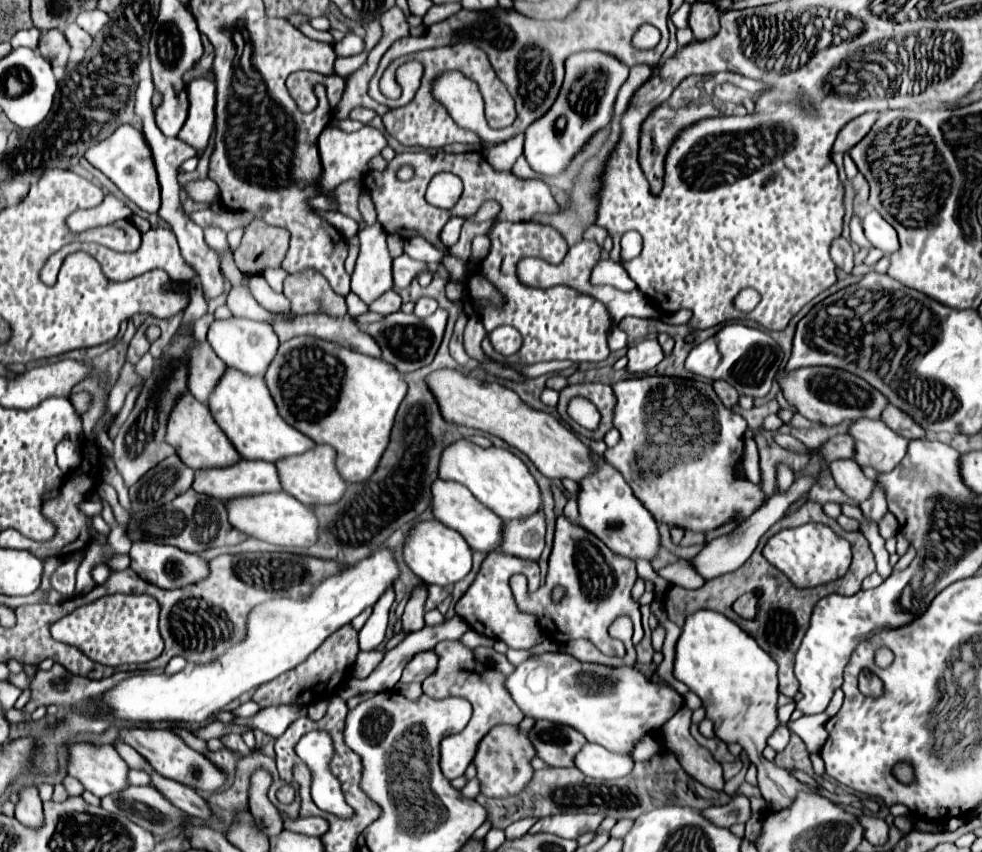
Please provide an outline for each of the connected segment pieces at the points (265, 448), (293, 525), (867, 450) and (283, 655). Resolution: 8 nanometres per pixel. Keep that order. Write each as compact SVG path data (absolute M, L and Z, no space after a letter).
M226 367L224 375L220 377L218 385L208 397L208 407L218 427L224 429L224 435L244 459L262 459L274 463L280 457L288 457L312 449L314 441L310 441L300 431L284 423L284 419L280 419L278 409L262 377L252 377L238 369Z
M284 491L276 493L262 493L262 495L250 495L250 497L234 497L224 501L228 509L228 521L234 529L248 537L262 539L272 545L282 547L308 547L316 543L318 533L318 521L310 507L296 501L292 495Z
M866 417L852 421L848 435L854 439L854 461L878 473L892 471L902 461L908 447L908 439L888 429L882 421Z
M380 549L374 555L366 557L364 561L354 563L352 567L348 567L344 573L336 575L336 577L328 577L326 581L322 581L306 599L276 599L276 601L268 601L262 607L254 609L248 617L248 635L246 639L236 645L236 649L230 649L228 653L224 653L222 657L218 657L216 661L208 663L208 665L194 665L194 667L186 667L184 671L168 677L168 675L134 675L126 681L122 681L120 685L116 685L114 689L104 693L104 701L106 705L112 709L112 715L128 721L128 723L144 723L144 721L186 721L186 723L208 723L208 719L216 713L220 713L220 709L224 709L230 701L238 699L242 693L260 687L262 683L268 683L276 677L280 677L282 673L294 669L296 665L300 665L310 653L314 653L326 637L330 637L336 629L340 629L342 625L350 623L356 615L360 615L366 607L374 605L380 595L384 593L386 587L394 585L394 579L398 577L398 565L396 559L390 551Z

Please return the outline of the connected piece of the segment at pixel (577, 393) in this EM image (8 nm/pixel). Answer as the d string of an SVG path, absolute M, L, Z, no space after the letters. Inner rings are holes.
M582 383L582 385L568 385L568 387L564 387L564 389L560 391L560 399L558 399L556 409L558 409L560 417L564 419L564 423L570 425L572 431L576 431L576 433L580 433L580 435L584 435L584 437L588 437L588 439L600 441L600 439L604 439L606 431L612 427L614 405L616 405L616 397L614 397L614 391L612 391L610 385L602 385L602 383ZM572 397L586 397L586 399L590 399L590 401L596 405L596 409L598 409L600 415L602 415L600 425L598 425L596 431L588 431L588 429L580 427L578 423L574 423L574 421L570 419L570 415L566 413L566 405L568 405L568 401L570 401Z

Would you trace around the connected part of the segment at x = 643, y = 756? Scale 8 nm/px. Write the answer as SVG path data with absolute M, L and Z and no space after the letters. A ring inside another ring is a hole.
M644 737L644 741L640 743L640 745L636 745L636 749L634 749L634 763L638 763L638 761L648 761L648 759L652 759L654 755L656 755L656 751L660 749L660 745L656 743L656 739L654 737Z

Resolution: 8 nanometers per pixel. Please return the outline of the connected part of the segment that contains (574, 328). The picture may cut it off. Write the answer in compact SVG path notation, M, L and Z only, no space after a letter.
M500 221L496 223L490 233L490 251L478 265L478 273L490 281L504 297L504 305L484 305L480 321L490 333L492 329L500 325L512 325L522 335L522 347L518 353L504 357L494 351L488 337L482 341L482 351L494 359L494 361L510 361L510 363L540 363L540 361L552 361L552 359L568 359L572 363L584 363L584 361L604 361L608 351L607 337L612 325L610 315L605 314L604 303L600 303L594 297L580 295L578 291L558 285L548 289L528 287L520 283L516 265L522 257L540 257L552 265L562 263L562 259L568 253L568 243L550 225L524 221L524 223L508 223Z

